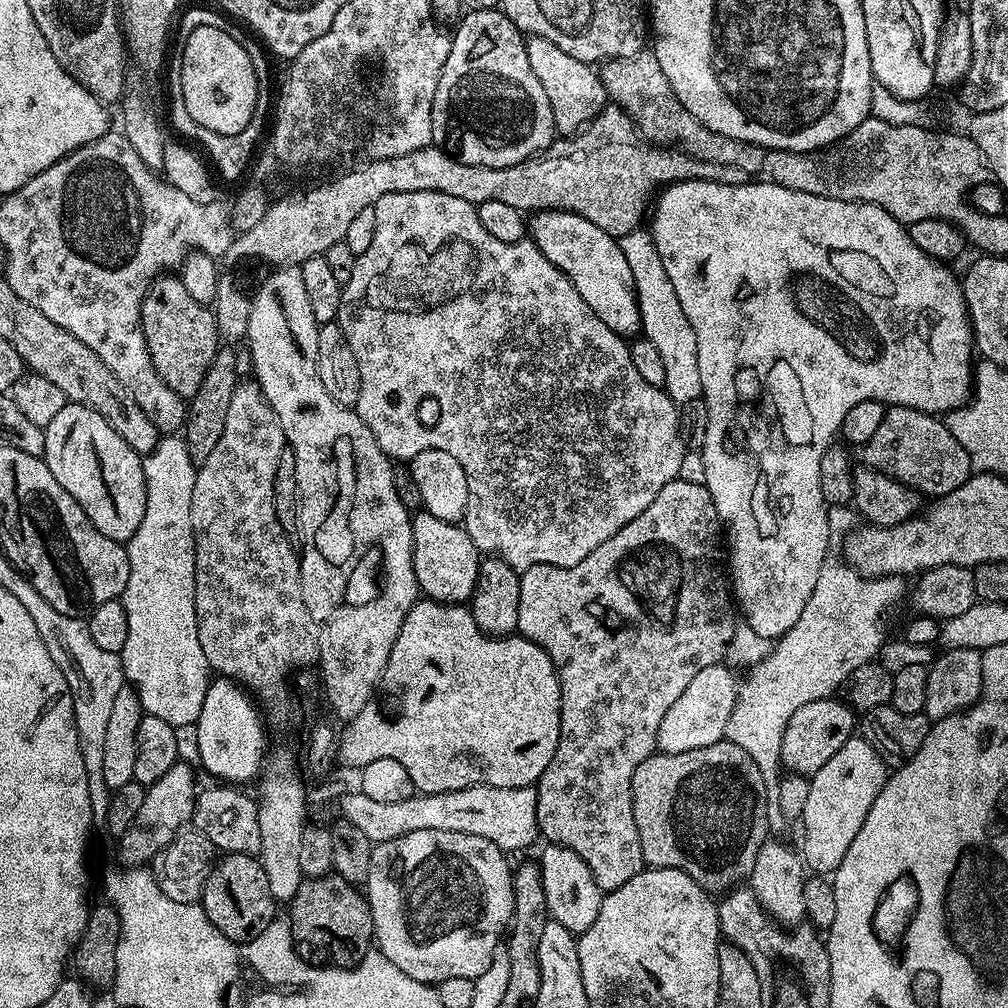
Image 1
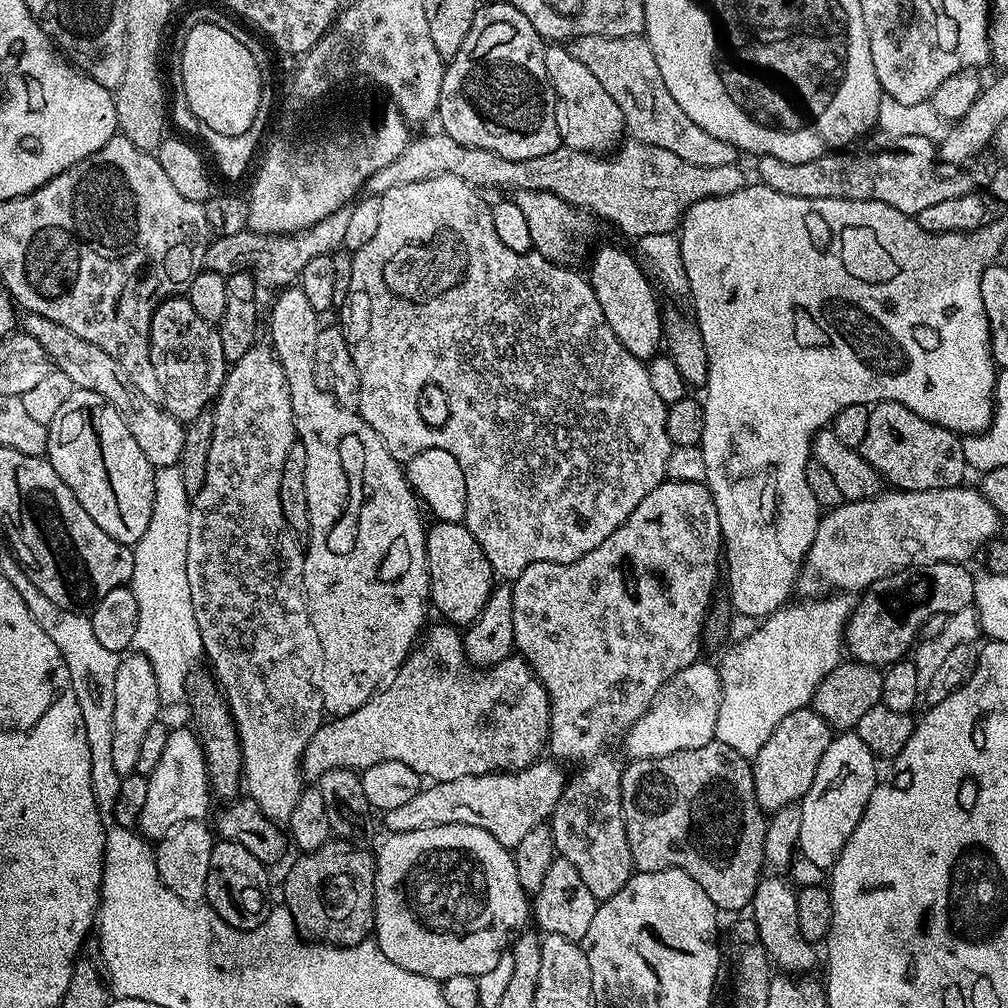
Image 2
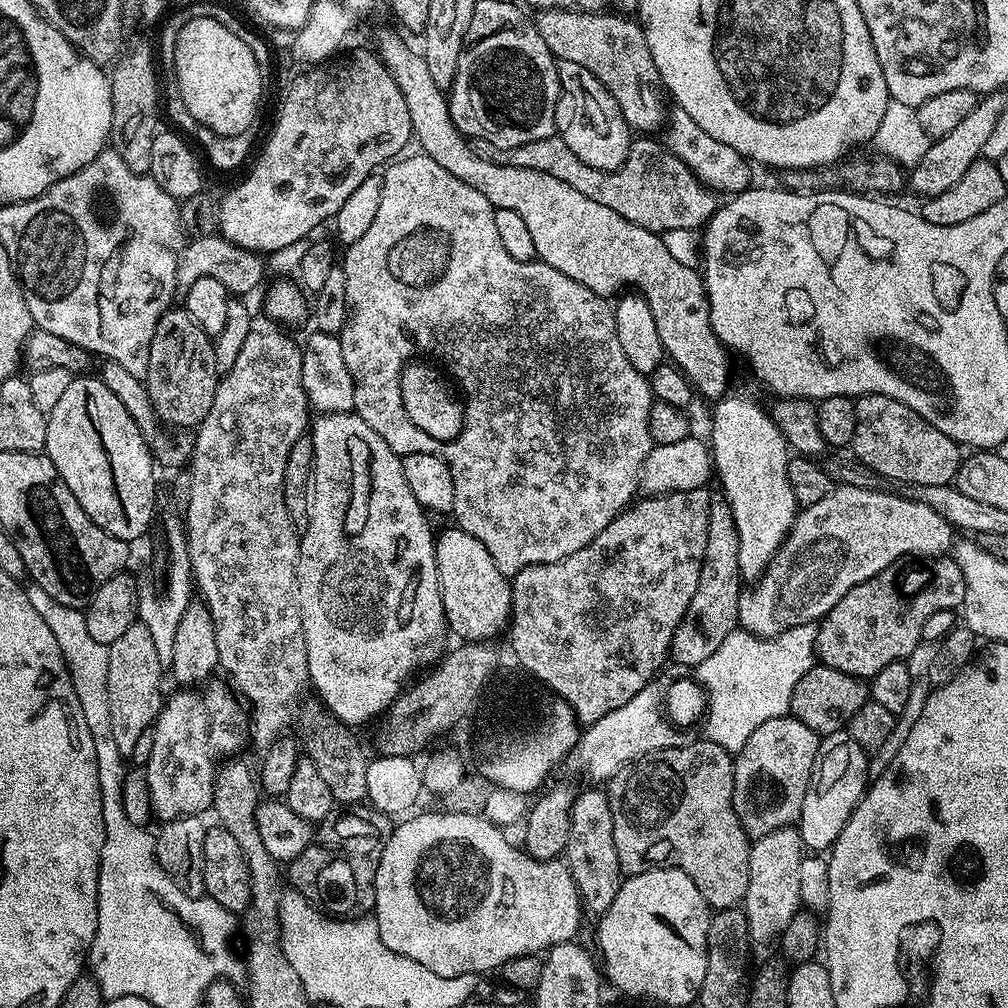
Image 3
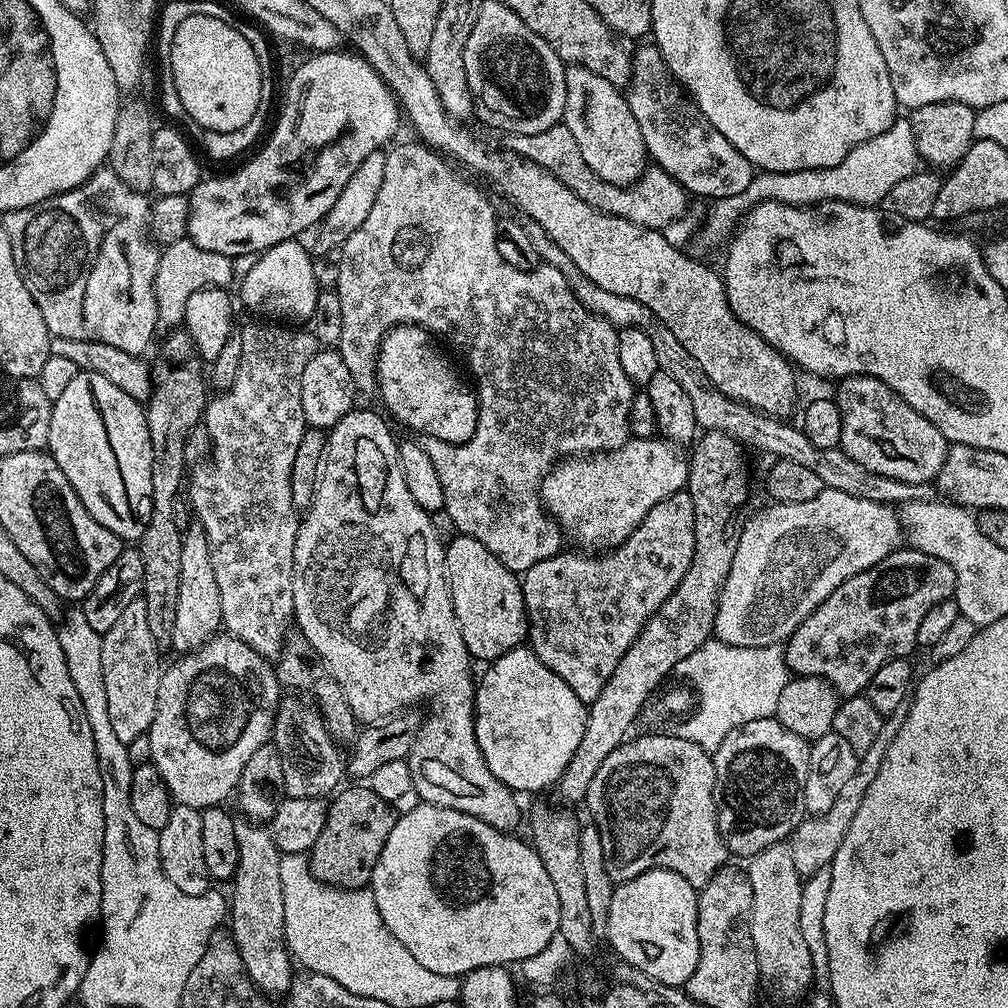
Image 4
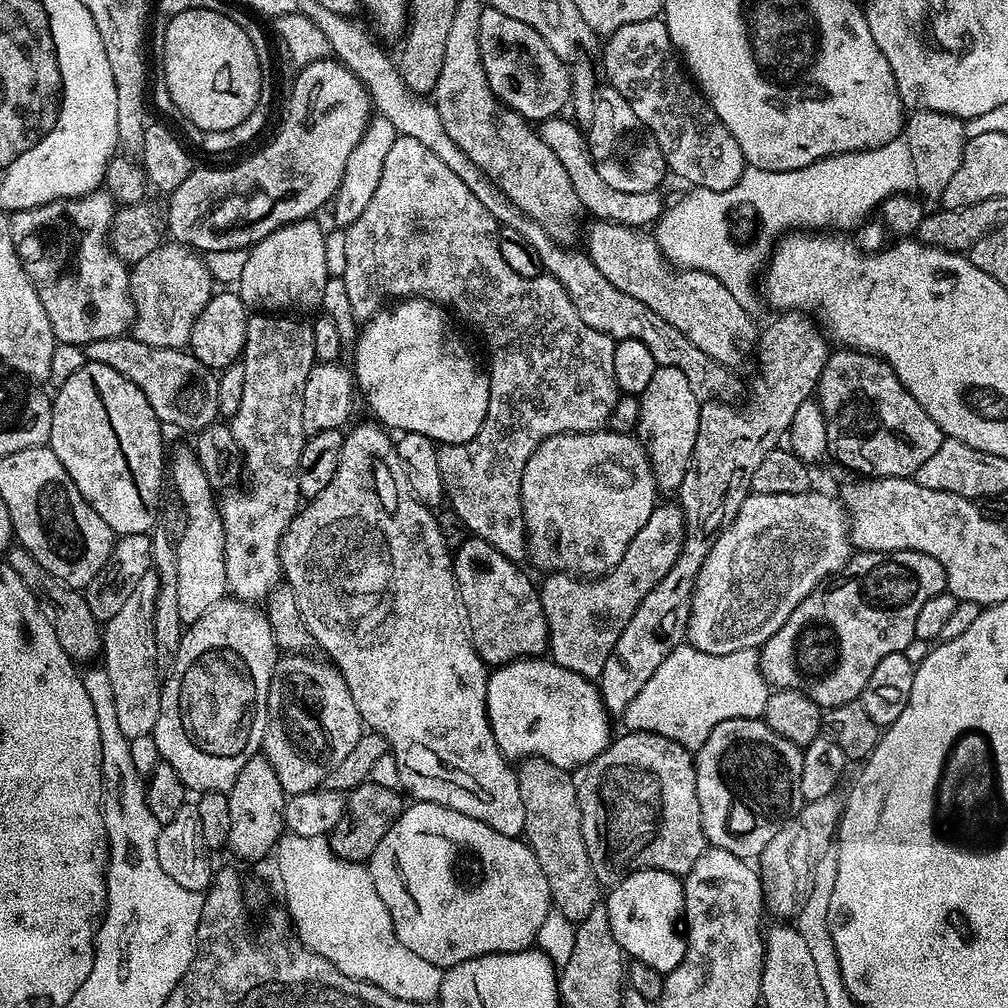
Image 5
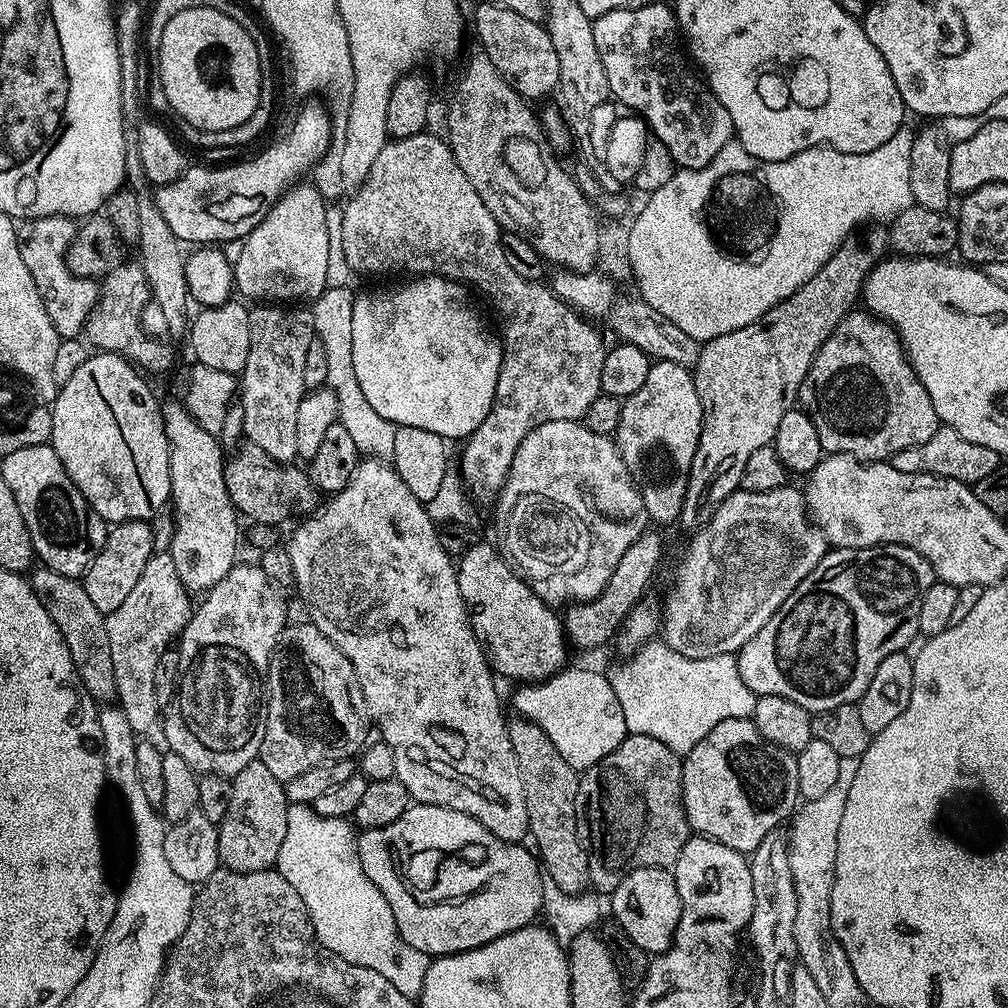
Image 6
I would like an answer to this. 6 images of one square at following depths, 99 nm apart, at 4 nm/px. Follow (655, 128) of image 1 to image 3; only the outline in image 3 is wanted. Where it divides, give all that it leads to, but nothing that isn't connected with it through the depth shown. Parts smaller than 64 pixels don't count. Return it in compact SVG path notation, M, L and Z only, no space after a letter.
M549 8L539 13L540 17L535 17L534 23L538 34L542 34L542 42L556 57L557 61L578 62L578 66L586 66L606 90L618 102L618 106L624 111L624 117L629 128L640 134L648 134L651 128L656 128L660 124L660 119L664 116L664 104L660 101L662 96L662 85L660 75L654 66L654 58L650 58L650 46L646 46L644 30L635 19L627 20L627 15L603 16L605 13L600 10L573 10L570 8Z

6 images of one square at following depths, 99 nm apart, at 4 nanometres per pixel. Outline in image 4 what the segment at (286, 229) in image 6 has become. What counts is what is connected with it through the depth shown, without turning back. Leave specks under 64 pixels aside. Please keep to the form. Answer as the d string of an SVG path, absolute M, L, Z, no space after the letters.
M299 239L284 240L259 253L258 258L251 261L252 269L244 276L240 284L240 300L253 312L253 317L263 318L268 322L300 322L296 320L311 321L314 317L314 306L318 302L318 294L322 291L317 280L317 265L312 265L312 256L300 245Z

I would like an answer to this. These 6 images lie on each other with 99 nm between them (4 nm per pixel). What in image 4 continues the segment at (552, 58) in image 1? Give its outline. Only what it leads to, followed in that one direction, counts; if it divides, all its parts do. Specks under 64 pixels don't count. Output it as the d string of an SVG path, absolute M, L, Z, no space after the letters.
M577 64L567 65L566 74L566 110L562 123L574 134L586 166L606 182L614 186L634 183L640 179L645 168L649 167L650 157L642 130L638 130L638 118L630 110L625 93L614 87L606 78L594 74Z

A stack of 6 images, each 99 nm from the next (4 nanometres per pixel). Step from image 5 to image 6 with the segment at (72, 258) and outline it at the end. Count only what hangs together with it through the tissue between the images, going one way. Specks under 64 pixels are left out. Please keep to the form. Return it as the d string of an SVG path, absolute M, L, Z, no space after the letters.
M43 216L25 220L17 227L22 262L42 294L46 314L54 322L54 330L62 338L76 338L84 331L84 324L100 298L100 284L87 276L75 276L68 265L68 245L76 234L77 225L71 216Z

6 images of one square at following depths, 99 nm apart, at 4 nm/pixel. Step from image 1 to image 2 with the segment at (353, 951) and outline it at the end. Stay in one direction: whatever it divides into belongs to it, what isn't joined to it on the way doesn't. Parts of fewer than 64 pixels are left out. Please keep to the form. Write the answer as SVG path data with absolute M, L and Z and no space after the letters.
M330 838L324 843L324 845L321 846L321 848L319 848L317 852L297 855L297 860L289 866L288 873L284 876L283 903L290 910L290 914L296 923L296 930L300 933L301 937L311 938L316 942L323 942L325 944L331 944L342 948L353 948L356 944L361 944L364 940L369 939L369 937L373 935L376 927L376 862L371 851L368 853L364 848L355 848L354 845L347 844L344 840L347 839Z

